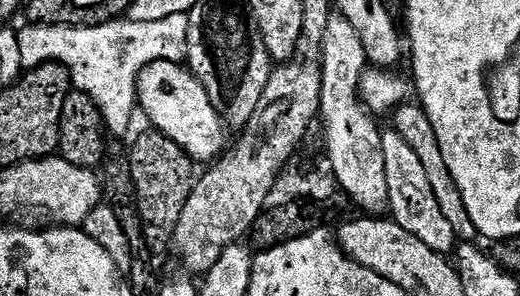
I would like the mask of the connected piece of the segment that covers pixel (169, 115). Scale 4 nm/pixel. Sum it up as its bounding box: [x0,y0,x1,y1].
[137,59,227,163]

